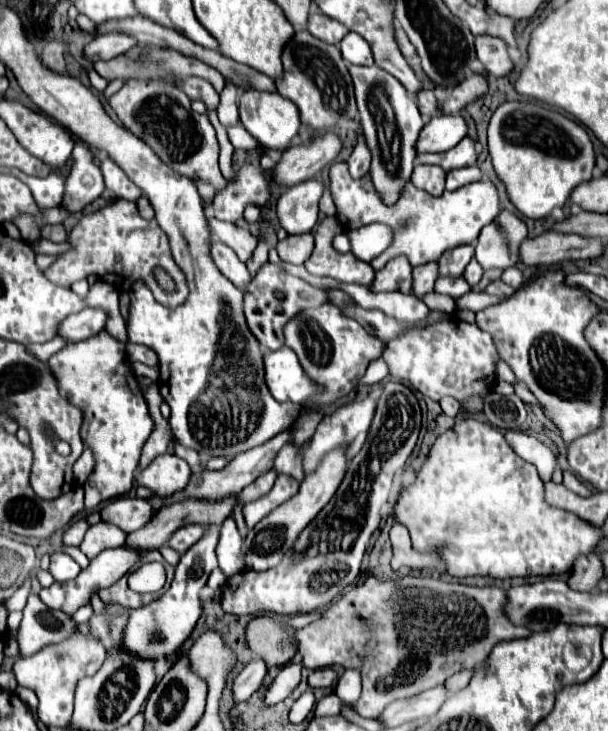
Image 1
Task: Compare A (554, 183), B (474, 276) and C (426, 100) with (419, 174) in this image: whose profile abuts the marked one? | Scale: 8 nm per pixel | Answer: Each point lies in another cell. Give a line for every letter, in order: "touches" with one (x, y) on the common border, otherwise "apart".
A: apart
B: apart
C: apart

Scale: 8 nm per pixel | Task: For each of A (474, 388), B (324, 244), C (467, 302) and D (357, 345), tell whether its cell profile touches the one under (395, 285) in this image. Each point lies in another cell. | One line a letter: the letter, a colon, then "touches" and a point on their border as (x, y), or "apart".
A: apart
B: touches (373, 278)
C: apart
D: apart

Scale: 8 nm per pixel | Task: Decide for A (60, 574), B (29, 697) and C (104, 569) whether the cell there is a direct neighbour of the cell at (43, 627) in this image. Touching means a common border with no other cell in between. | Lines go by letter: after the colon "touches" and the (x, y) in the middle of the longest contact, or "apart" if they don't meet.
A: apart
B: apart
C: touches (50, 607)

